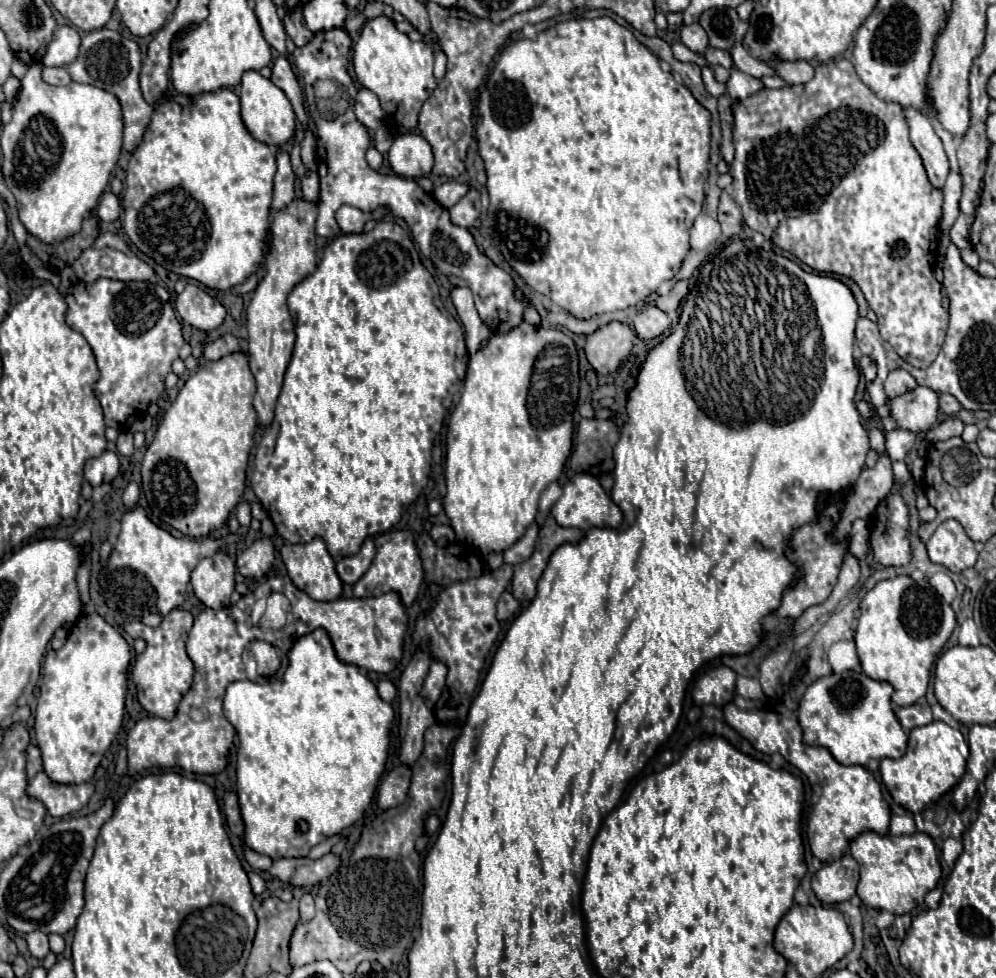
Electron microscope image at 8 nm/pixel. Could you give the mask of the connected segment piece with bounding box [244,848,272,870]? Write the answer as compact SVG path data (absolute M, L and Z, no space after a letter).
M244 848L244 856L246 856L248 864L250 864L252 868L256 868L256 870L268 870L270 864L272 864L272 860L268 860L268 856L260 856L258 852L252 852L252 850L248 850L248 848Z

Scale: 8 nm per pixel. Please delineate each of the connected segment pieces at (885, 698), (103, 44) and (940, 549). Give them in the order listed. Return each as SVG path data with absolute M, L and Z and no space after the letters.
M842 672L842 674L830 674L824 676L816 682L812 682L798 706L798 722L802 726L802 742L806 746L822 746L828 748L830 754L840 762L840 764L866 764L870 758L882 760L882 758L900 758L906 748L906 732L902 730L900 722L896 720L892 706L890 706L890 696L894 688L888 682L878 682L868 678L864 672Z
M108 28L94 30L82 38L80 54L78 58L68 64L68 74L74 82L80 84L92 84L100 90L116 94L116 98L122 104L122 118L124 118L124 138L122 138L122 150L134 152L138 144L142 142L142 136L148 128L148 120L154 112L154 106L146 104L138 86L138 74L140 74L140 62L142 54L134 40L128 40L120 36L118 32L112 32Z
M946 520L926 542L928 558L934 564L942 564L950 572L962 572L972 568L978 558L976 544L966 536L964 528L956 520Z

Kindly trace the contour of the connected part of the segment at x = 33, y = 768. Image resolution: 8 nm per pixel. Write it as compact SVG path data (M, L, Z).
M30 744L26 752L28 752L26 772L28 772L28 778L32 778L34 774L38 774L38 772L42 770L42 758L40 758L40 750L38 750L34 744Z

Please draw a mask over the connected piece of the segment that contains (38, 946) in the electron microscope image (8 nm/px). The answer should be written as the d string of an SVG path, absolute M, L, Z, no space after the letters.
M30 932L30 934L26 936L26 942L28 942L30 954L32 954L34 958L38 958L38 960L44 960L46 954L50 952L50 948L48 948L48 936L42 934L42 932Z

